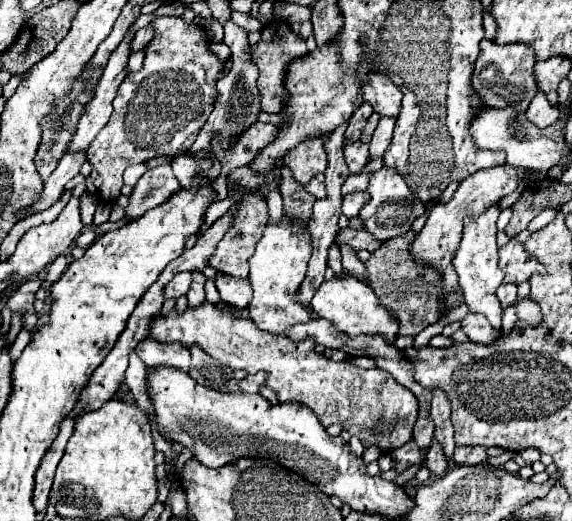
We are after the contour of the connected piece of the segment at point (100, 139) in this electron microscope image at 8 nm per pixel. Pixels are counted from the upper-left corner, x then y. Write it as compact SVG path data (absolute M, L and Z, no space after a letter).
M156 16L150 22L150 28L154 30L154 38L146 46L142 70L124 78L114 98L114 114L86 150L88 162L102 176L102 186L96 192L102 198L102 202L114 202L120 196L122 174L128 164L148 162L150 158L162 154L174 156L186 152L194 144L198 130L204 126L206 118L214 108L216 74L222 70L222 62L210 52L206 44L206 32L194 22L186 22L182 16Z

